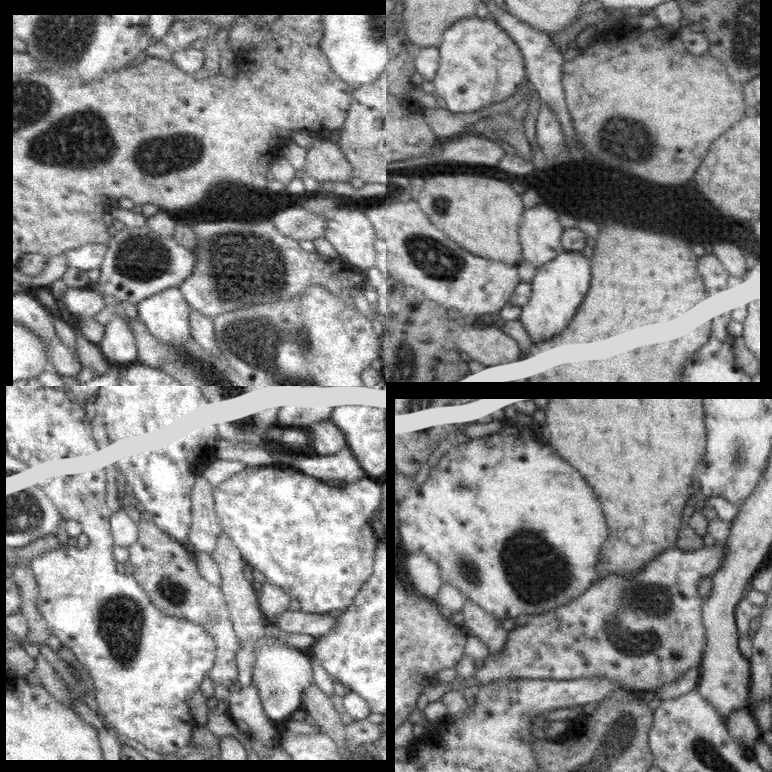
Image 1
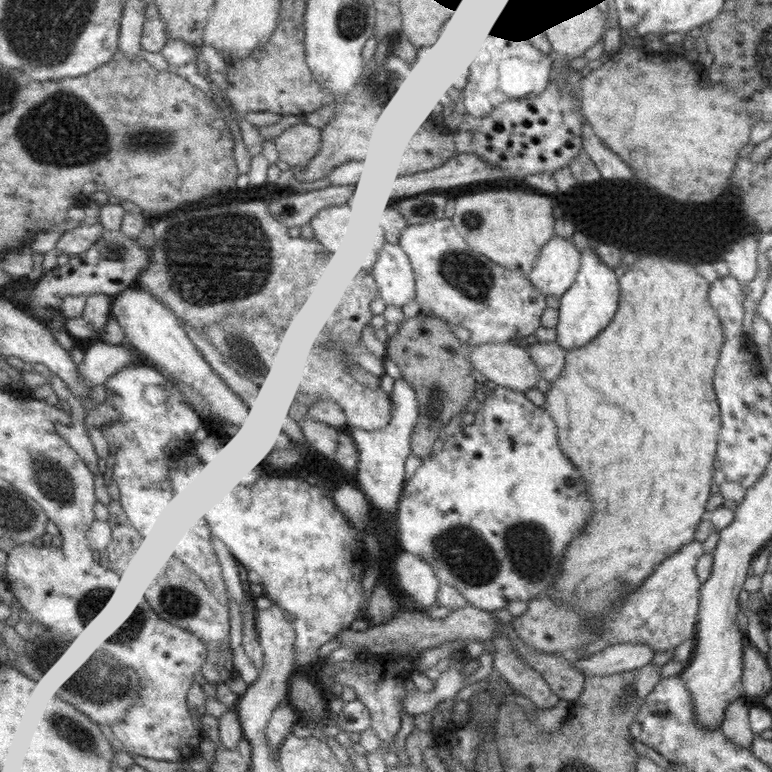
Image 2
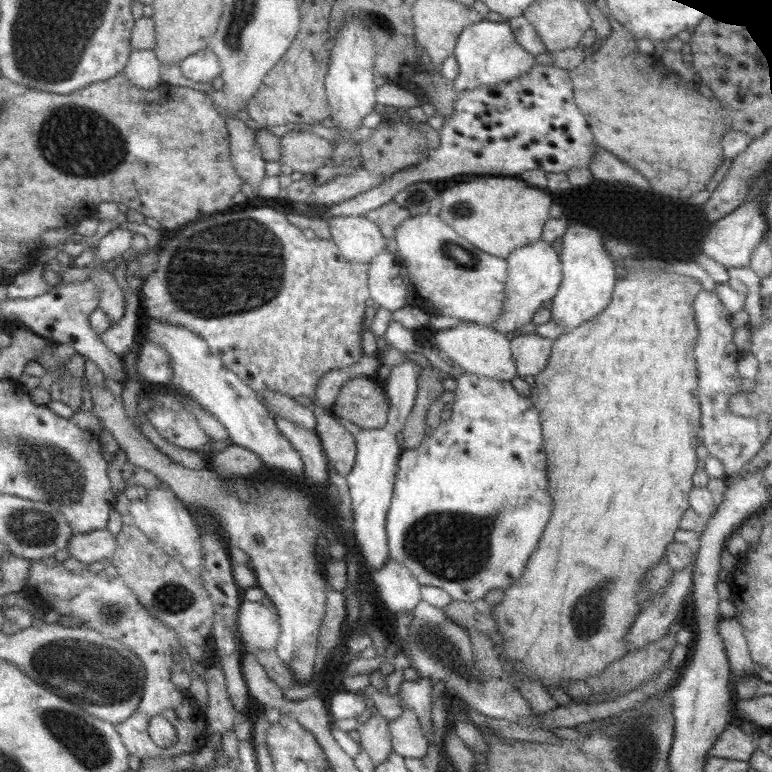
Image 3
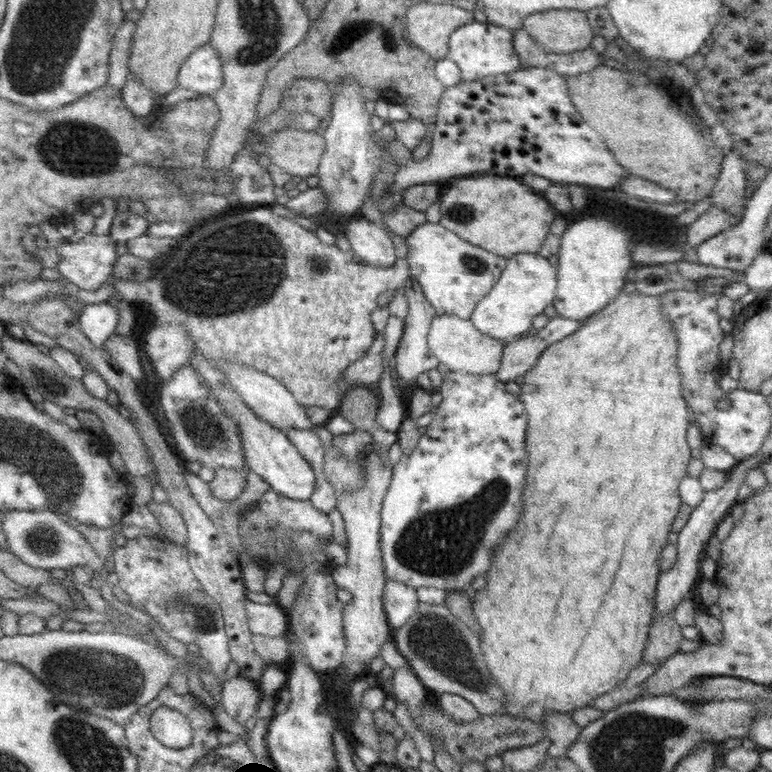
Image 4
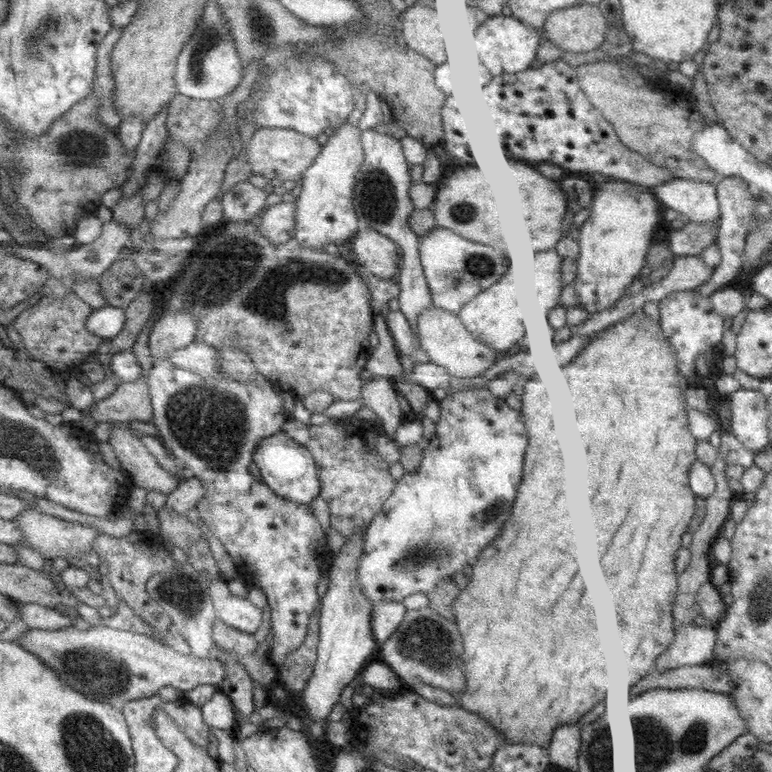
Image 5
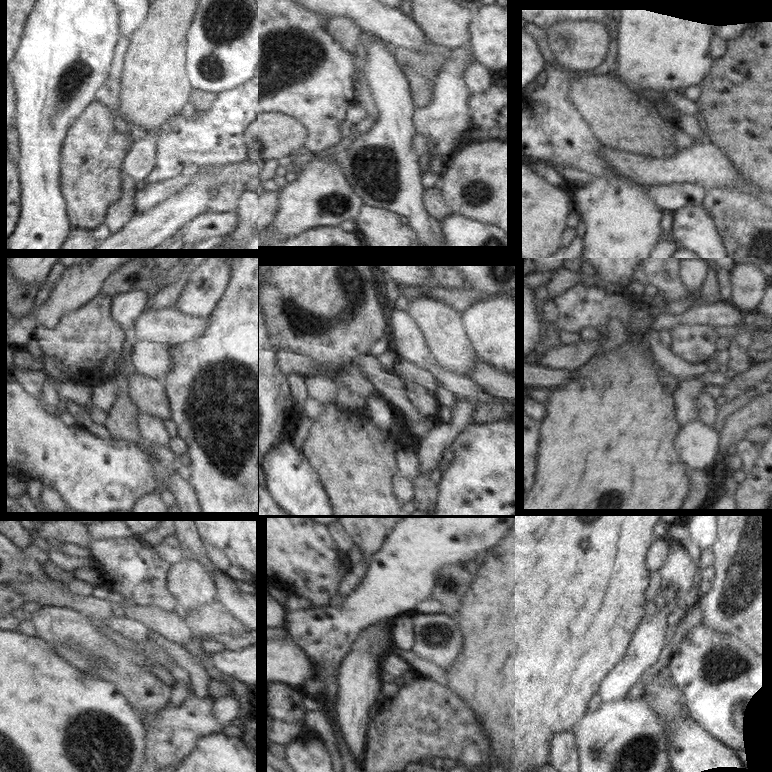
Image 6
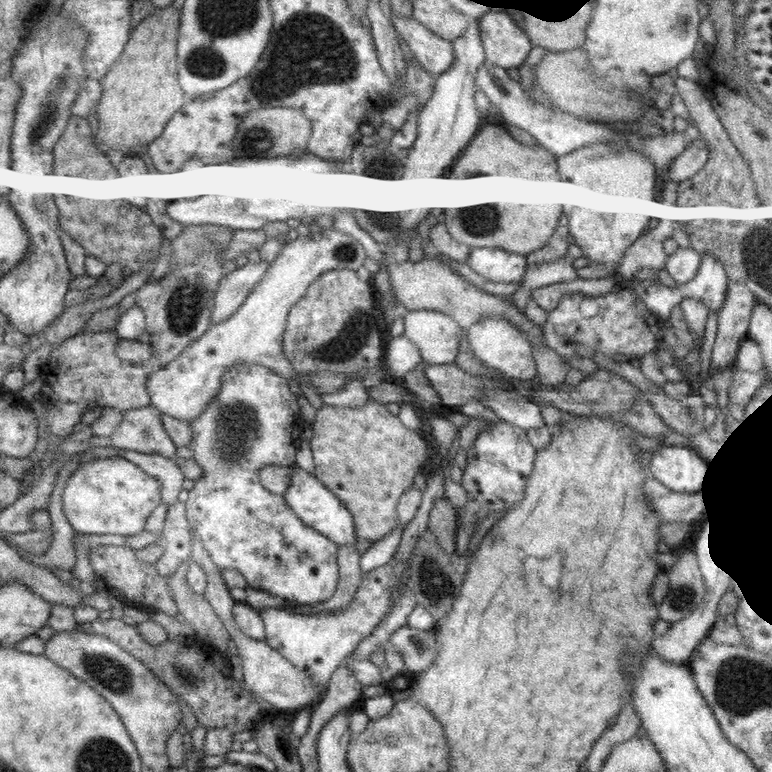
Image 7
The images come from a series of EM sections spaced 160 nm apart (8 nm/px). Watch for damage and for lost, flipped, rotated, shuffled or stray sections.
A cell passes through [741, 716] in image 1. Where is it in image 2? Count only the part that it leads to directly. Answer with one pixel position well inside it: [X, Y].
[736, 727]

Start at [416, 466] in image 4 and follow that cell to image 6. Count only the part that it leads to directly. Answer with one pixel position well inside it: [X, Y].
[484, 489]

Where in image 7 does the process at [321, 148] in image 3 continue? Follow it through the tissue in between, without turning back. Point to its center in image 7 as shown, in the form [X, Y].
[267, 133]

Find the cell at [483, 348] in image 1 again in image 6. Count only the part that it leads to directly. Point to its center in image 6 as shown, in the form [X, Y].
[442, 329]

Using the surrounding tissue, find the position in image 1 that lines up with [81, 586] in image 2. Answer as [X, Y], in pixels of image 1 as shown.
[99, 590]

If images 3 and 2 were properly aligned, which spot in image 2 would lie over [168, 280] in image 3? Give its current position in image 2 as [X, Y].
[154, 271]

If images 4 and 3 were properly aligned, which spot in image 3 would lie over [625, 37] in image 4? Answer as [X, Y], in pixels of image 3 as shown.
[620, 29]

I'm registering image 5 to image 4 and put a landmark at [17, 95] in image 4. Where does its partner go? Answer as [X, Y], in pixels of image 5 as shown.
[14, 91]

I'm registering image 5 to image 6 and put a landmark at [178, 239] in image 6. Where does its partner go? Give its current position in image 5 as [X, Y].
[163, 266]

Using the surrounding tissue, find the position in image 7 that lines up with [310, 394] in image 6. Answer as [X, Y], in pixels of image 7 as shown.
[315, 408]

